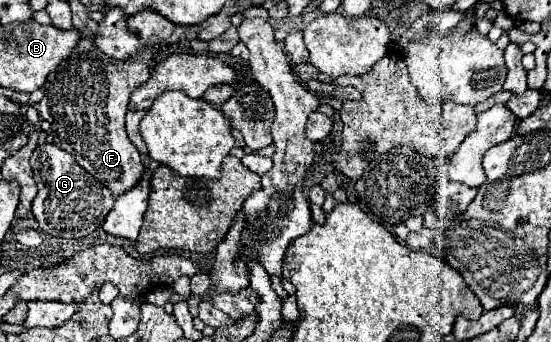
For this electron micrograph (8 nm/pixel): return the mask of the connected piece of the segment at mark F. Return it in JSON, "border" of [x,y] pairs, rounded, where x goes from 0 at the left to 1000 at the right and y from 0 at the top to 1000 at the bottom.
{"border":[[[140,137],[136,155],[125,173],[118,173],[85,225],[85,237],[78,249],[82,278],[67,313],[71,336],[78,319],[78,348],[85,348],[93,360],[96,418],[107,424],[111,436],[125,442],[136,459],[136,471],[158,506],[165,506],[176,529],[183,529],[209,576],[241,553],[267,500],[260,482],[256,447],[249,442],[249,430],[234,412],[234,401],[227,389],[227,330],[230,330],[230,307],[234,307],[234,278],[241,272],[241,260],[256,254],[274,219],[270,213],[270,173],[274,173],[270,155],[252,155],[252,161],[241,161],[234,173],[212,178],[194,170],[191,158],[172,155],[172,146],[147,158],[147,143]]]}

